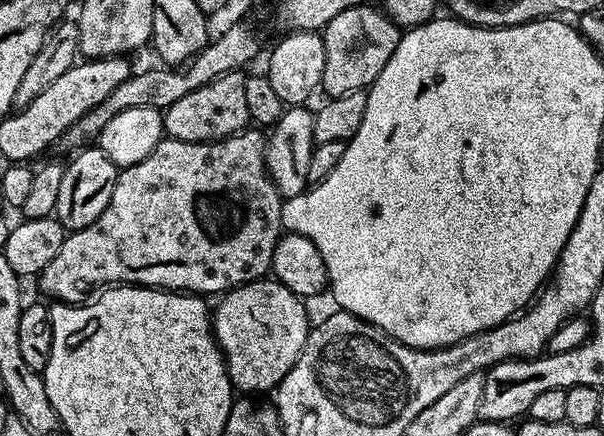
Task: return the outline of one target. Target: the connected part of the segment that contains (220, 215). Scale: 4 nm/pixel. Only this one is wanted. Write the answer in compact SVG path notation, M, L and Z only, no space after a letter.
M246 129L240 131L237 135L232 135L226 139L220 139L214 143L188 143L187 141L179 141L178 139L171 139L168 137L162 138L162 141L155 150L150 151L147 157L143 157L137 163L131 163L128 167L124 168L118 174L117 180L115 181L115 189L111 193L111 201L107 201L107 209L103 209L103 213L99 213L97 220L91 225L87 225L83 229L78 231L68 232L63 241L63 249L59 249L59 253L55 253L54 259L51 261L51 265L44 267L39 276L39 282L41 282L41 287L50 295L50 300L60 301L63 303L72 303L74 305L80 305L90 298L94 293L100 292L102 289L108 289L114 285L136 285L139 287L156 287L162 291L179 291L182 293L200 293L202 296L210 297L209 295L216 296L218 293L224 293L230 291L232 287L242 287L244 283L250 283L256 279L266 278L270 274L273 265L273 253L275 251L275 245L277 240L281 238L283 234L283 228L281 225L281 205L283 202L283 196L281 196L277 191L277 186L273 184L273 178L269 175L268 171L265 169L265 140L266 136L262 134L260 130L253 131L257 129Z

